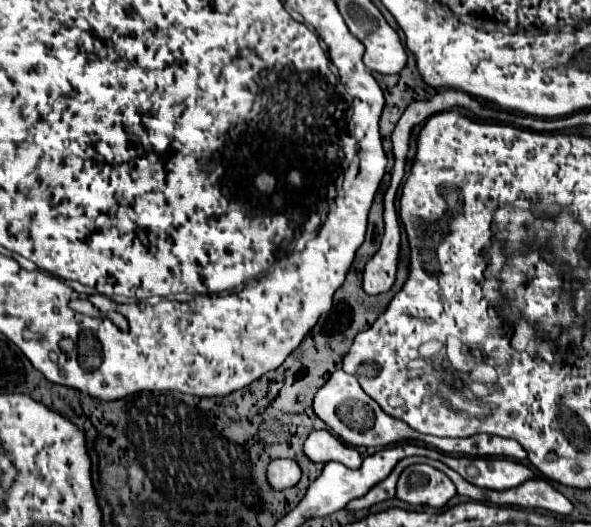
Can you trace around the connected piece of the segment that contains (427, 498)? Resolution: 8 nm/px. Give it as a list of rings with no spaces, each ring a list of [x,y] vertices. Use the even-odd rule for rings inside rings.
[[[409,465],[397,481],[397,497],[411,505],[429,505],[439,509],[453,495],[453,481],[431,465]]]

